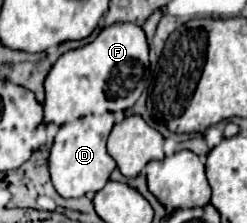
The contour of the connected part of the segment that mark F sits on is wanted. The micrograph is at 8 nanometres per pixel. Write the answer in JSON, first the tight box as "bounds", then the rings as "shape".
{"bounds":[44,23,148,125],"shape":[[[114,23],[104,27],[92,43],[66,51],[50,69],[44,81],[44,121],[62,125],[90,113],[116,113],[132,107],[144,89],[148,67],[148,41],[140,25]]]}

